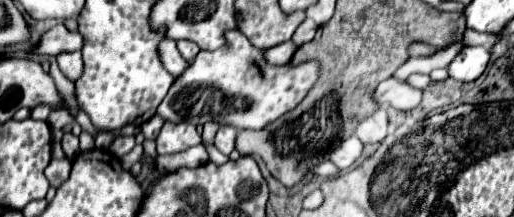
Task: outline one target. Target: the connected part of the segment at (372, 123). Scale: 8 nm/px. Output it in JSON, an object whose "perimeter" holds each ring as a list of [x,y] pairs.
{"perimeter":[[[381,108],[377,110],[373,116],[369,116],[367,120],[363,120],[359,126],[357,126],[357,138],[363,142],[363,144],[381,144],[383,138],[387,136],[387,112]]]}

